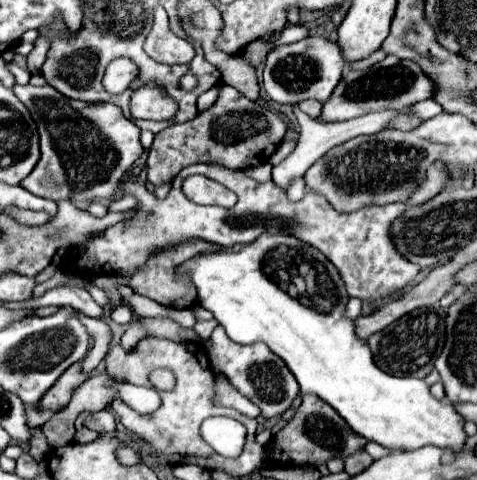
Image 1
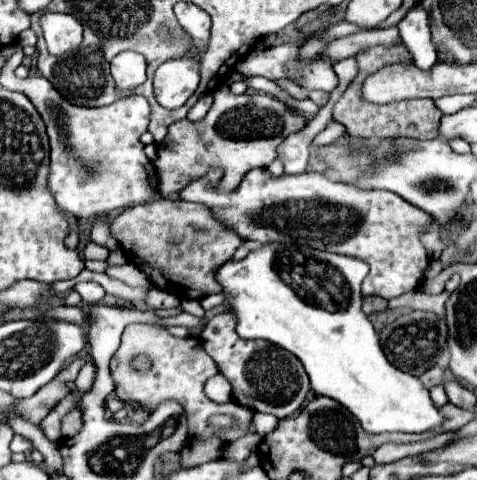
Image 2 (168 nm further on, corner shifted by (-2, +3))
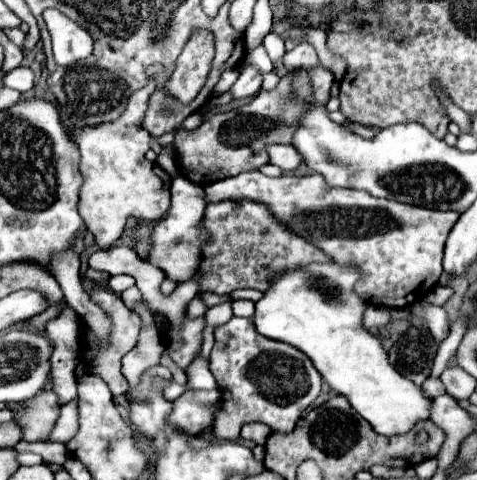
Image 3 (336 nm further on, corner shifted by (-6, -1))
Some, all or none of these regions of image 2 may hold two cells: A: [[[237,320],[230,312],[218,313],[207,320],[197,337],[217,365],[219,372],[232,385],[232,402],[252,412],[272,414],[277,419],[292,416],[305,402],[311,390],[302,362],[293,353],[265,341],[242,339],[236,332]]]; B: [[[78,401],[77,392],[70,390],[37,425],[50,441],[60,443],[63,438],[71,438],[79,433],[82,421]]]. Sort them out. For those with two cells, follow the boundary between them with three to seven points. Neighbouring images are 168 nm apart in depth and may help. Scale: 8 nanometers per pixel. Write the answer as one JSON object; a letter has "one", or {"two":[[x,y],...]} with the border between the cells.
{"A":"one","B":{"two":[[76,408],[72,408],[61,419],[60,431],[62,438]]}}

